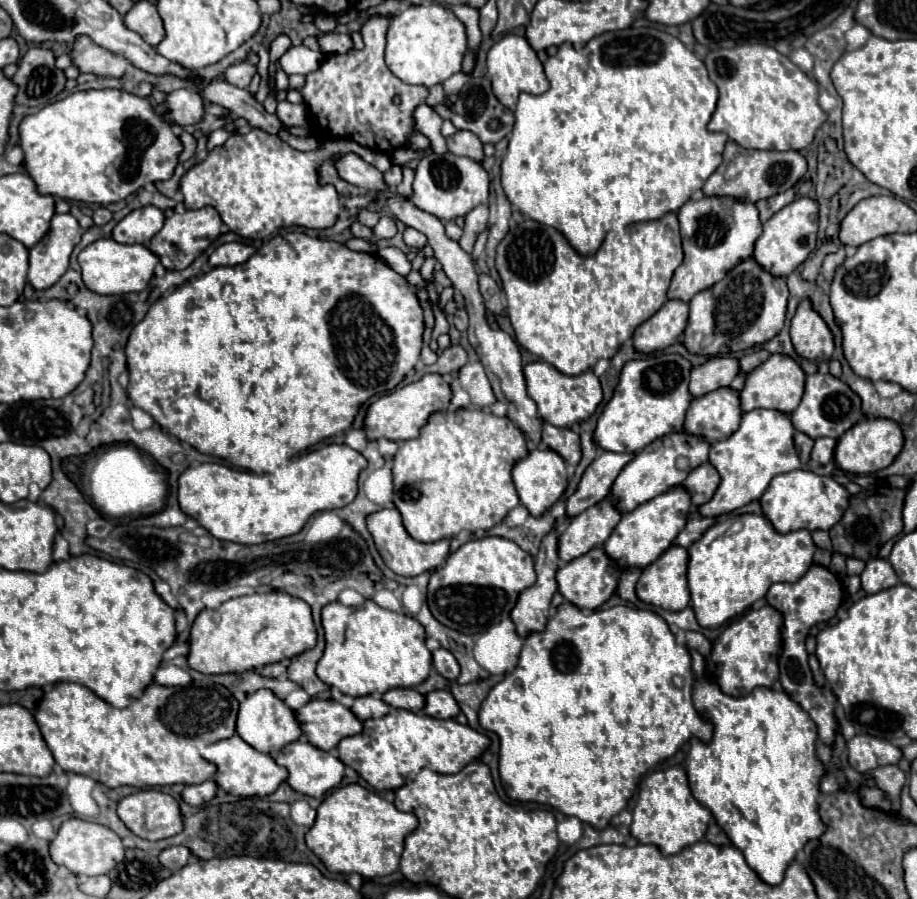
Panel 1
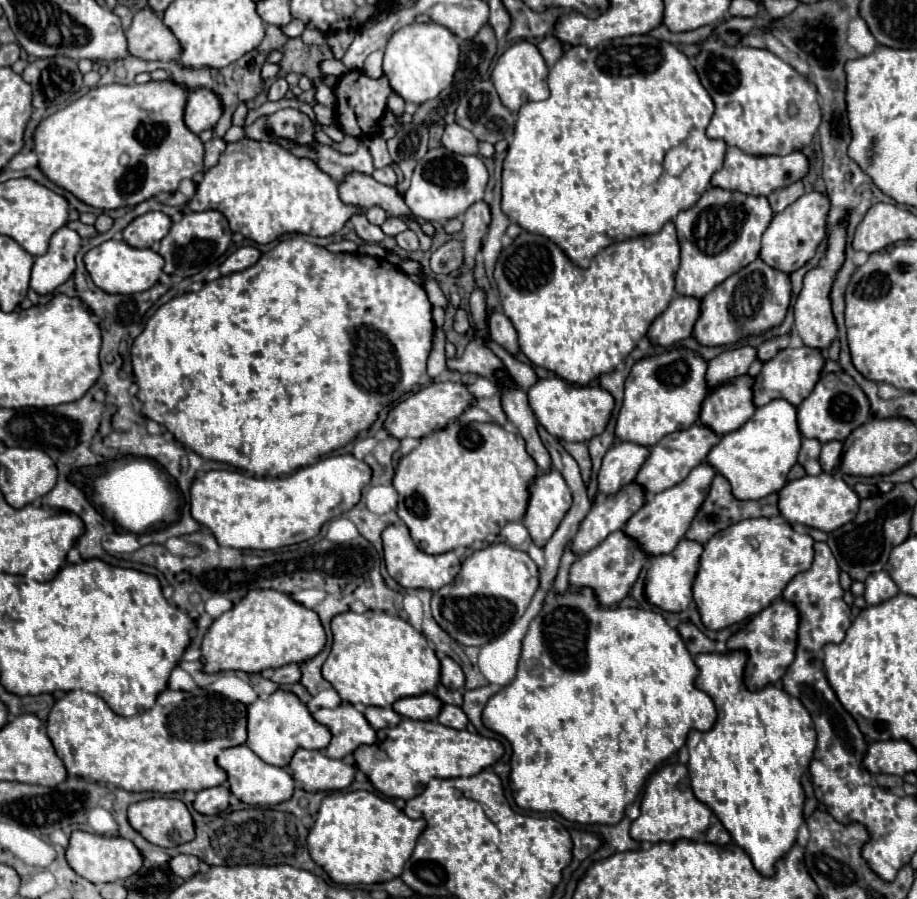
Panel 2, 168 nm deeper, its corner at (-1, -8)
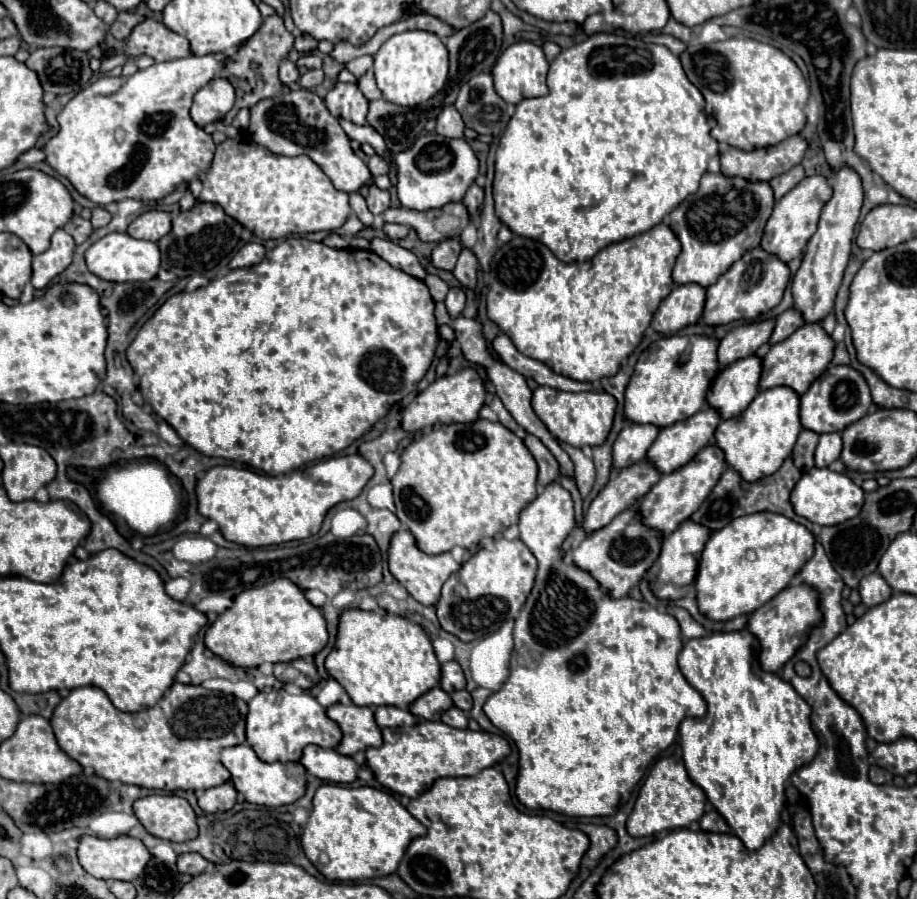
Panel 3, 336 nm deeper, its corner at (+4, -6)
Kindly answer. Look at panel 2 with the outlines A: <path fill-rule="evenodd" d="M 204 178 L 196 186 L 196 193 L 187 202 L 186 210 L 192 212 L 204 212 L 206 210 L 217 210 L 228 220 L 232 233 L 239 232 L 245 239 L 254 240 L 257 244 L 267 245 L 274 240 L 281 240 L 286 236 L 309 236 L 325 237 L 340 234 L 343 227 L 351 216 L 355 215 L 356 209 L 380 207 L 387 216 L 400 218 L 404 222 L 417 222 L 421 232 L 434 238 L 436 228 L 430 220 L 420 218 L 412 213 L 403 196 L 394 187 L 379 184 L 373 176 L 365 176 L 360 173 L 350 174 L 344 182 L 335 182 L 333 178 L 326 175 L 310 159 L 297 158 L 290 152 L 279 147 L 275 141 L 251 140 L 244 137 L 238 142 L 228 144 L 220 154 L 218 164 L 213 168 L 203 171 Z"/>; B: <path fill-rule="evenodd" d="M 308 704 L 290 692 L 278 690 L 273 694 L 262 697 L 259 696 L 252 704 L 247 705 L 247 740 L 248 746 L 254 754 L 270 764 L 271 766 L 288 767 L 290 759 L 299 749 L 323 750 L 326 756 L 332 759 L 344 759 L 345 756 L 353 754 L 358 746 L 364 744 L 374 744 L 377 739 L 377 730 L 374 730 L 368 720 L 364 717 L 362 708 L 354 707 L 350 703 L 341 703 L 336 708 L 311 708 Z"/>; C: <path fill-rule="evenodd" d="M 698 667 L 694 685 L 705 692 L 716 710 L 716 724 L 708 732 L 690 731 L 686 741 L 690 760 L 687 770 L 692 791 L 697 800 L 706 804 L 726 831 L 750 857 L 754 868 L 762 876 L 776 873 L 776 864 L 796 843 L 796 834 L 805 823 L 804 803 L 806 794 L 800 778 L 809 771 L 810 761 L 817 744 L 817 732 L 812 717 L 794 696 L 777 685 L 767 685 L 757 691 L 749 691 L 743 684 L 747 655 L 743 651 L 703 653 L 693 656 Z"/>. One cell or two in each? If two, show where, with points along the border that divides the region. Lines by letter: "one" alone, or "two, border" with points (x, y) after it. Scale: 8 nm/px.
A: two, border (338, 183), (339, 199), (343, 203), (356, 208)
B: two, border (312, 710), (312, 717), (321, 723), (330, 734), (330, 739), (323, 749)
C: one

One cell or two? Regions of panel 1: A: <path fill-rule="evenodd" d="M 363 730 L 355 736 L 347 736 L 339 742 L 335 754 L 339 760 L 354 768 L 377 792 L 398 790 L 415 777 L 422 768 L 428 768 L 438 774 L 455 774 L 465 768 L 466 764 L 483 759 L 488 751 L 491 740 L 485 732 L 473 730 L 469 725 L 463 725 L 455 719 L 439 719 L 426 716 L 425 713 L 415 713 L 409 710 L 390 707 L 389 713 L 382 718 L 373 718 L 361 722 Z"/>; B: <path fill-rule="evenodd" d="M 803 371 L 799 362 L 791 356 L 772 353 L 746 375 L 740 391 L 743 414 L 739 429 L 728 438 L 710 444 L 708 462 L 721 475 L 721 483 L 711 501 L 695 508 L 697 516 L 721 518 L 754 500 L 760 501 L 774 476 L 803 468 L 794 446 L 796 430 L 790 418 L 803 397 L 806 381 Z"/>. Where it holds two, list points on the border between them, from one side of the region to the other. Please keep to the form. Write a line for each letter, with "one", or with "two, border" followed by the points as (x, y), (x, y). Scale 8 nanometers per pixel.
A: one
B: two, border (743, 413), (755, 408), (770, 408), (784, 411), (789, 415)

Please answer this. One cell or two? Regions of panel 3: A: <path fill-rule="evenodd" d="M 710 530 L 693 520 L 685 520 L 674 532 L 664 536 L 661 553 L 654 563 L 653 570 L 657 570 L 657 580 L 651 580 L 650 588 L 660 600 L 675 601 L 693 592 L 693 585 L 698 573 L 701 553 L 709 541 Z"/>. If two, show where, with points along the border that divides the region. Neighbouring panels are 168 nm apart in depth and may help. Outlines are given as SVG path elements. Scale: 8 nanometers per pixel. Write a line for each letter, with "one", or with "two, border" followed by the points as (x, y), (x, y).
A: one

